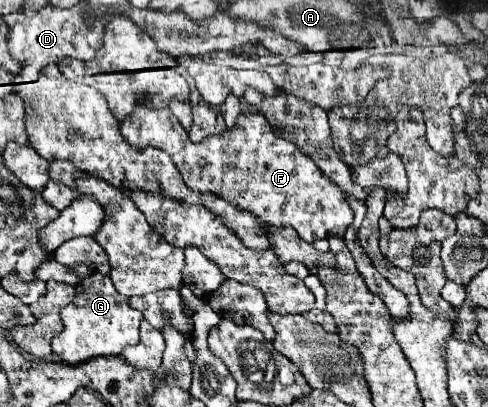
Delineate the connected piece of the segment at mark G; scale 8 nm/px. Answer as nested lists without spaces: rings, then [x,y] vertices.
[[[92,273],[76,285],[74,303],[62,309],[64,331],[52,339],[52,351],[60,357],[60,361],[70,365],[80,365],[94,357],[120,355],[122,347],[136,345],[140,341],[138,327],[142,319],[142,311],[130,307],[128,297],[114,289],[108,275]]]

